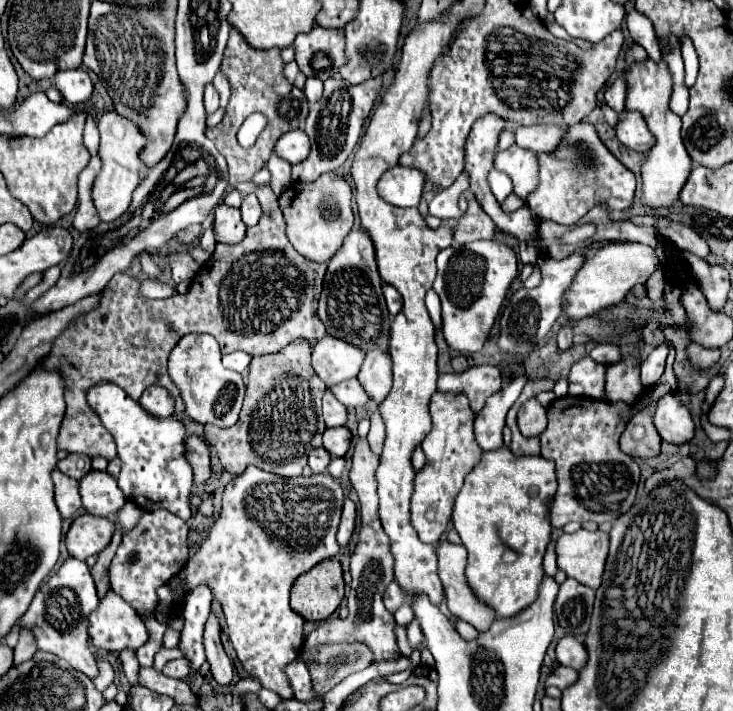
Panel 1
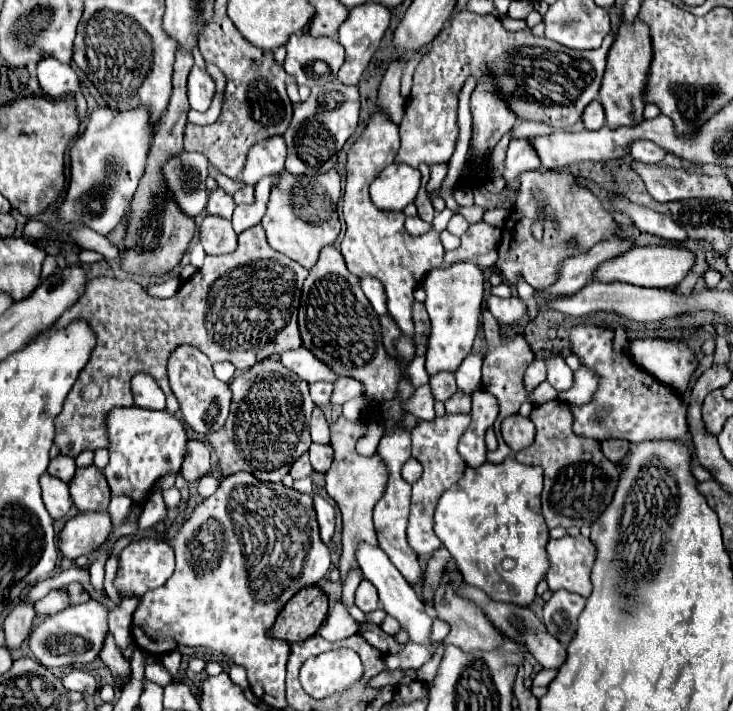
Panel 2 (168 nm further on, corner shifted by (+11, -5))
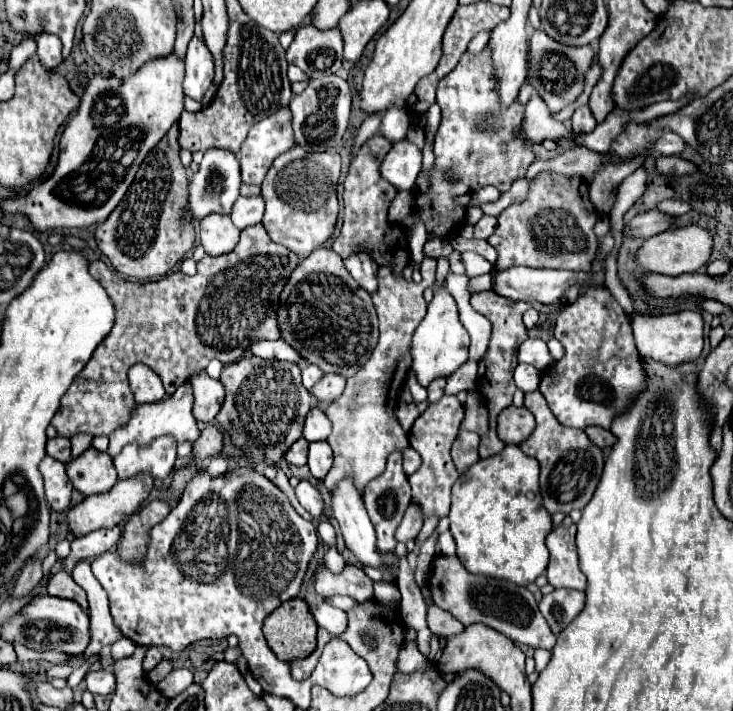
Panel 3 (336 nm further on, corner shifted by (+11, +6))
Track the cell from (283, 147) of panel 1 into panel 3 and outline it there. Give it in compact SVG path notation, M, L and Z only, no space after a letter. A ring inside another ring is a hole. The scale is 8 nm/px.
M281 107L273 115L255 123L237 153L241 161L243 183L261 185L273 159L291 149L293 145L295 137L291 129L289 107Z

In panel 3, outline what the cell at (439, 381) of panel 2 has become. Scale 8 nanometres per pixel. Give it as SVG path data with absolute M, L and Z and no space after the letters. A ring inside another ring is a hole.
M439 377L437 381L433 381L431 385L429 385L429 389L427 389L427 393L429 393L429 397L427 397L427 401L433 405L433 403L437 403L439 401L439 397L443 395L443 389L445 389L445 377Z

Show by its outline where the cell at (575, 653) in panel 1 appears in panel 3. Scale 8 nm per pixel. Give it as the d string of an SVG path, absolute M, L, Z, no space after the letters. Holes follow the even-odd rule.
M437 555L431 561L429 589L433 595L433 603L449 611L465 627L481 623L503 633L515 643L525 643L529 647L541 649L553 649L555 645L555 635L551 633L547 621L541 617L535 597L525 587L485 575L473 575L461 565L461 561L455 555L453 557Z

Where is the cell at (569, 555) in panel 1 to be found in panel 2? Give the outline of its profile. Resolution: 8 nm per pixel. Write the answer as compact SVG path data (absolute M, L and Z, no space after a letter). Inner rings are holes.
M563 536L561 540L549 540L547 544L549 554L549 570L547 570L547 584L555 590L569 590L587 598L591 594L591 566L595 562L595 544L583 536Z

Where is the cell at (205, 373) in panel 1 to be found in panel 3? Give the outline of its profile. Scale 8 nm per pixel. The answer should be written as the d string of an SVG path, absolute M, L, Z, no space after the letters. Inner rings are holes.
M205 371L193 375L191 379L193 385L193 395L195 395L195 405L193 405L193 415L195 419L205 425L215 419L215 415L221 409L221 401L225 397L225 389L219 381L213 381Z

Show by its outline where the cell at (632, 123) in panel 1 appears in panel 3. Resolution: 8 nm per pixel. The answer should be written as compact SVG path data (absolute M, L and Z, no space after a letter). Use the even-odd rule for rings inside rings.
M665 129L665 133L661 133L661 137L653 143L653 149L665 157L679 157L685 149L685 141L677 133Z

